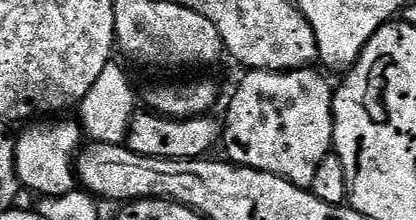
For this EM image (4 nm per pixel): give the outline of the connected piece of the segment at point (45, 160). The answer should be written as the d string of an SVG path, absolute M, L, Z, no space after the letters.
M67 117L43 119L30 124L16 140L16 169L17 177L26 190L33 190L43 197L65 195L74 190L77 183L75 160L83 143L83 132L80 124L69 121Z

